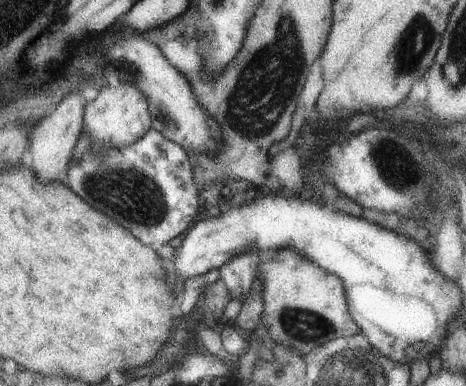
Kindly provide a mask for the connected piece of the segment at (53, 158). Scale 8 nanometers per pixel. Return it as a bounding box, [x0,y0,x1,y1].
[28,91,85,184]

